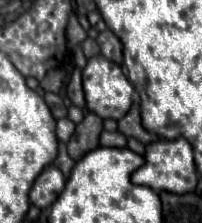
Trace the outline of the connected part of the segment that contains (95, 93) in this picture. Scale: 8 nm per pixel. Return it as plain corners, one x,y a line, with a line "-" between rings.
102,55
88,59
82,70
82,85
87,108
102,119
122,119
130,105
134,87
122,67

